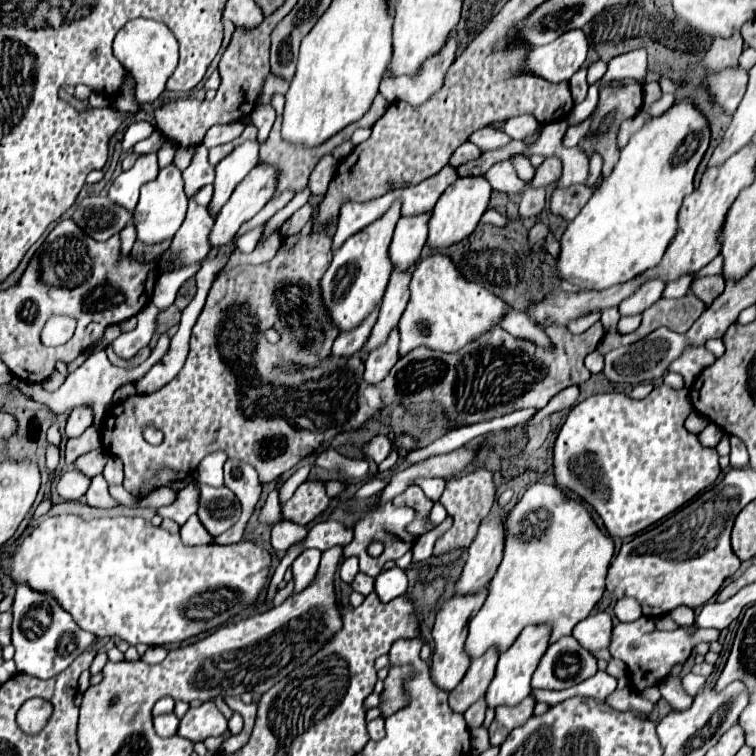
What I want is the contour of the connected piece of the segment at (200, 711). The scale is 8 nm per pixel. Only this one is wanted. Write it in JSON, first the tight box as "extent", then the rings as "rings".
{"extent":[177,702,227,742],"rings":[[[203,702],[199,708],[189,708],[181,718],[177,736],[195,742],[203,742],[209,736],[221,736],[227,730],[225,716],[217,710],[215,702]]]}

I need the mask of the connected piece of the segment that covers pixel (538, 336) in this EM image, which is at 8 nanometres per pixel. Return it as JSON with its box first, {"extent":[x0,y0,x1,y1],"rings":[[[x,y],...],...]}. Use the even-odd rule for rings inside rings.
{"extent":[499,310,549,348],"rings":[[[519,310],[505,312],[503,320],[499,320],[499,326],[515,338],[529,338],[531,342],[537,342],[539,346],[545,346],[545,348],[549,346],[545,332],[541,328],[537,328],[537,324],[531,324],[529,316],[525,312],[519,312]]]}

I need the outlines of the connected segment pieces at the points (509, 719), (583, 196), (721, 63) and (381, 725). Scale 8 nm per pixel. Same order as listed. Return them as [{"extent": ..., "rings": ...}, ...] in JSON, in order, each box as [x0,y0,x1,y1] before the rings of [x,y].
[{"extent":[489,696,535,746],"rings":[[[527,696],[523,702],[515,704],[515,706],[497,706],[495,720],[489,726],[491,746],[499,746],[513,728],[527,722],[529,716],[533,714],[533,706],[535,706],[535,700],[531,696]]]},{"extent":[549,184,593,222],"rings":[[[575,184],[569,188],[555,188],[551,194],[549,210],[551,214],[561,216],[565,222],[571,222],[581,212],[581,208],[587,204],[591,194],[593,190],[583,184]]]},{"extent":[705,32,743,70],"rings":[[[733,32],[729,38],[715,38],[711,48],[705,54],[705,64],[711,70],[723,70],[729,66],[737,66],[737,60],[743,52],[743,38],[739,32]]]},{"extent":[367,718,385,740],"rings":[[[377,718],[377,720],[371,720],[369,724],[367,724],[367,730],[369,730],[369,736],[371,736],[371,740],[381,740],[381,738],[385,738],[385,720],[383,718]]]}]

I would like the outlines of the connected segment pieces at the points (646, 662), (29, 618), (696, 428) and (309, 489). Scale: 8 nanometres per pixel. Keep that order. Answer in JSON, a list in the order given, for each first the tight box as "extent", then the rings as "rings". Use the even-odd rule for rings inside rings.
[{"extent":[609,616,720,692],"rings":[[[643,616],[643,618],[635,620],[635,622],[629,622],[629,624],[617,622],[613,626],[609,652],[611,652],[611,658],[619,658],[621,662],[625,662],[627,672],[629,672],[627,676],[629,676],[629,680],[633,684],[631,688],[635,692],[643,692],[645,688],[659,686],[669,676],[669,672],[673,670],[673,666],[687,662],[687,658],[691,656],[693,646],[705,641],[717,641],[719,635],[720,631],[713,628],[699,628],[695,634],[689,634],[683,628],[677,628],[673,632],[661,632],[661,630],[655,628],[655,620],[653,618]],[[655,662],[657,662],[657,666],[653,666]],[[669,662],[671,662],[671,666],[669,666]]]},{"extent":[11,586,95,680],"rings":[[[17,586],[15,602],[13,602],[13,632],[11,642],[15,646],[15,664],[17,672],[47,680],[59,672],[63,672],[83,650],[93,644],[95,636],[87,634],[53,602],[53,598],[45,598],[45,594],[33,594],[27,586]]]},{"extent":[685,414,709,434],"rings":[[[689,414],[689,418],[685,420],[685,428],[691,434],[699,434],[707,424],[709,424],[709,420],[705,416],[701,416],[701,414]]]},{"extent":[283,480,329,524],"rings":[[[307,480],[297,488],[297,492],[283,504],[283,520],[295,524],[311,524],[329,508],[329,496],[325,484],[307,484]]]}]

